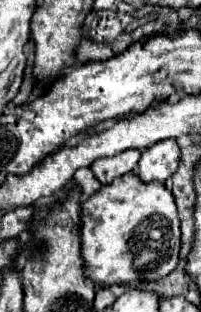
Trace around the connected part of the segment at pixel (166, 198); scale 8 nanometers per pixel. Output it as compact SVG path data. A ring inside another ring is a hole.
M126 150L126 154L102 158L90 166L102 184L110 184L116 178L110 186L102 186L98 192L94 192L82 204L80 214L82 258L84 266L88 268L86 276L100 286L158 280L170 274L178 264L180 218L174 194L164 182L142 182L136 174L132 174L138 160L140 150Z

